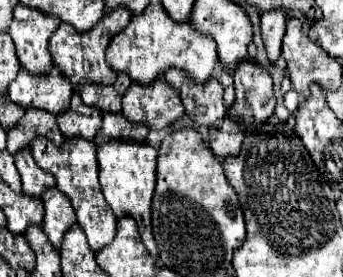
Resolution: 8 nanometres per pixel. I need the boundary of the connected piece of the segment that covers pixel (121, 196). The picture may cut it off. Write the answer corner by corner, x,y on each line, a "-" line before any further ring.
108,139
98,147
96,157
100,165
100,187
114,215
116,217
132,215
138,223
142,243
158,259
151,224
151,204
156,185
156,153
158,151
152,149
148,143
130,141
130,139

